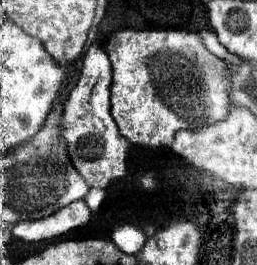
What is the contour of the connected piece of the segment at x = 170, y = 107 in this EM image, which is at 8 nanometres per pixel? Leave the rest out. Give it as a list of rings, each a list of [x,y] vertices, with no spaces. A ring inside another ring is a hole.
[[[117,30],[105,44],[105,52],[111,60],[111,114],[121,130],[121,134],[147,148],[171,146],[177,130],[197,128],[209,122],[225,118],[231,106],[229,98],[229,68],[223,60],[213,56],[195,32],[189,30]]]

